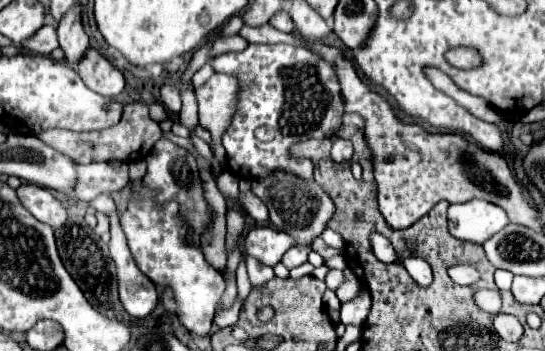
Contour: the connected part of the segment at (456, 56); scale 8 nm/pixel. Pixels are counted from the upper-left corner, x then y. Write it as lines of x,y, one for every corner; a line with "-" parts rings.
453,48
447,52
447,58
451,64
459,66
459,68
475,68
475,64
481,64
481,58
475,50
469,48

